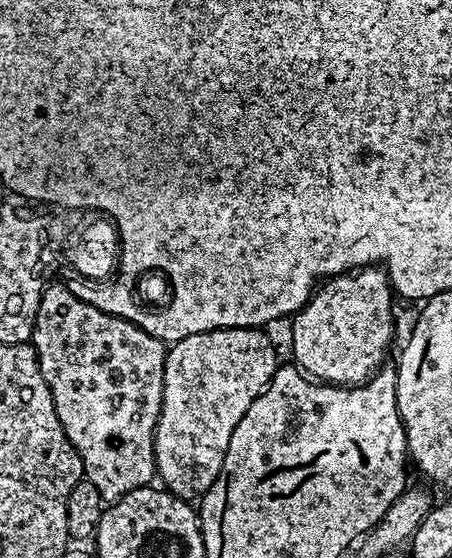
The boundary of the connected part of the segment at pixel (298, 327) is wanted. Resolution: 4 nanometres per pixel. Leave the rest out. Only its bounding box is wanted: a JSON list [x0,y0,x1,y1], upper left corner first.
[291,265,396,386]

